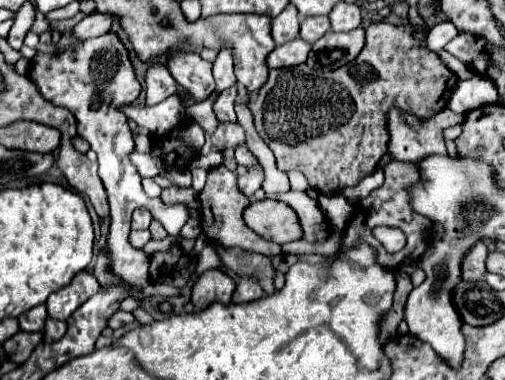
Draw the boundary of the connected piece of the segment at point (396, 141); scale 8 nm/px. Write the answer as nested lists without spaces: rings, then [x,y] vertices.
[[[391,107],[391,111],[387,111],[387,131],[389,131],[389,147],[387,147],[387,155],[391,157],[391,161],[421,161],[427,155],[433,153],[447,153],[445,151],[445,137],[443,131],[447,127],[461,125],[465,119],[464,115],[453,113],[451,109],[443,109],[437,115],[429,117],[429,119],[419,119],[415,115],[409,115],[407,111],[399,109],[399,107]]]

